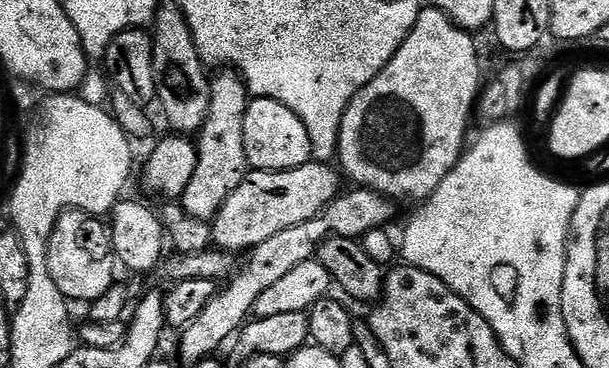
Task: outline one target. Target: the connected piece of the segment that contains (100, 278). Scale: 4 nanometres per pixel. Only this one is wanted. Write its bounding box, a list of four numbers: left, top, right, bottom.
[46,211,115,303]

